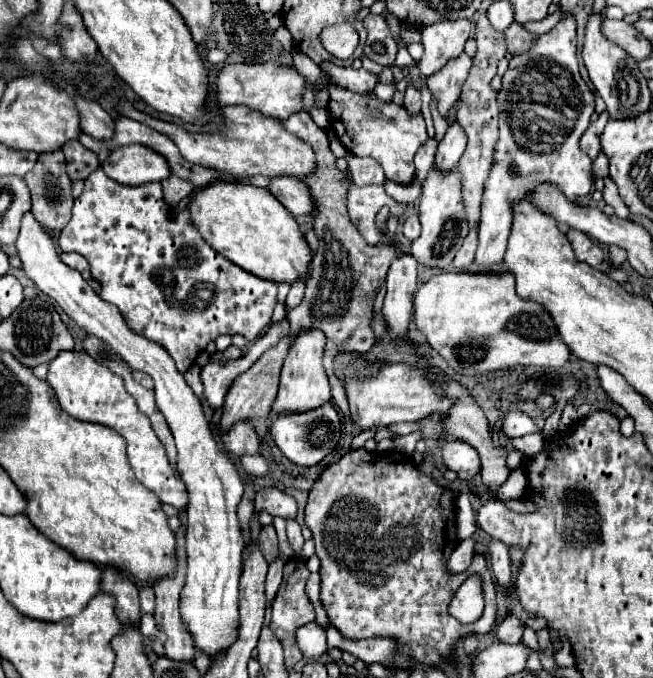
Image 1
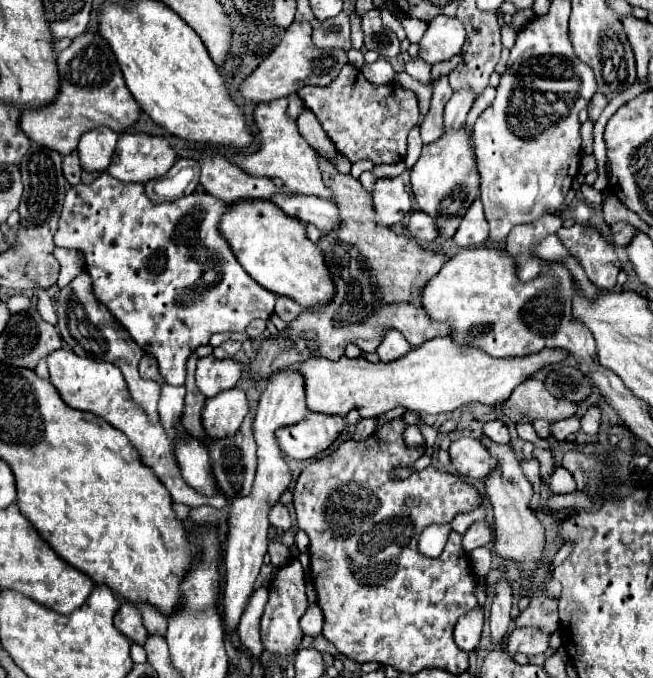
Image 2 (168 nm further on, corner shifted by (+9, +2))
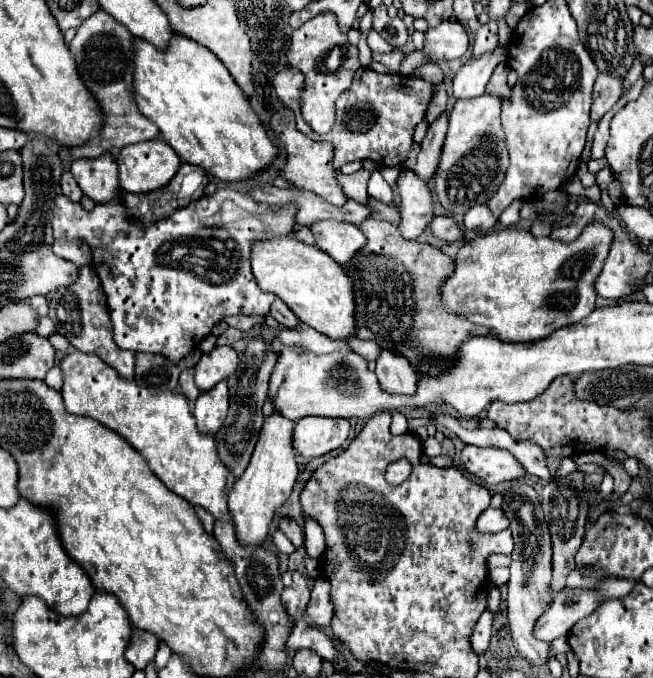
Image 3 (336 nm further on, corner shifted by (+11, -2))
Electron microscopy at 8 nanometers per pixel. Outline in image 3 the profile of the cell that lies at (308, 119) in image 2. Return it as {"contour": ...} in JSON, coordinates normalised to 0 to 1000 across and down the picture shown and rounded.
{"contour":[[[551,249],[548,255],[536,258],[536,264],[527,264],[521,267],[521,273],[527,273],[527,285],[548,296],[548,299],[560,299],[564,296],[564,285],[560,285],[560,273],[564,273],[564,264],[567,264],[570,252],[560,252],[560,249]]]}

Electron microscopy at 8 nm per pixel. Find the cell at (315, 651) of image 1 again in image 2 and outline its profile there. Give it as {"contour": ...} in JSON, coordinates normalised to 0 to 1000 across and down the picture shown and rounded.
{"contour":[[[475,892],[469,907],[459,913],[459,928],[466,937],[472,940],[484,940],[493,934],[493,922],[496,922],[496,910],[493,901],[487,898],[487,892]]]}

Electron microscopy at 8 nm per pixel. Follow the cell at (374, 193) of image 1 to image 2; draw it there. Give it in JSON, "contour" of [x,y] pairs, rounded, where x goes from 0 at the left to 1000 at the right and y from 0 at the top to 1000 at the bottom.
{"contour":[[[616,255],[606,264],[579,264],[567,282],[573,299],[576,329],[600,335],[616,329],[619,317],[631,308],[628,255]]]}

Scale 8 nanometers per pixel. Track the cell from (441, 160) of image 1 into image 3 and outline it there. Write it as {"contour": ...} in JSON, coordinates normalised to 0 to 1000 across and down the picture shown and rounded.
{"contour":[[[763,66],[760,75],[738,81],[735,87],[717,87],[695,114],[695,143],[698,146],[723,146],[741,137],[744,122],[750,119],[753,105],[760,96],[775,93],[775,69]]]}

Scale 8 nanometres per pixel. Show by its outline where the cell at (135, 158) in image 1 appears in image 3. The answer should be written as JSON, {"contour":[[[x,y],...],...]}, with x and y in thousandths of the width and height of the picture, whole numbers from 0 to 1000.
{"contour":[[[233,205],[221,211],[196,214],[181,229],[181,258],[184,258],[184,276],[199,285],[233,285],[248,276],[254,276],[263,261],[270,258],[273,246],[279,243],[270,223],[248,205]]]}

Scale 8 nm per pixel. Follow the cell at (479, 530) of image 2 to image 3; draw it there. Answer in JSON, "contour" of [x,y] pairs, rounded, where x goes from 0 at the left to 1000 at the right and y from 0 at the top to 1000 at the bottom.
{"contour":[[[747,748],[735,765],[732,765],[732,783],[750,783],[750,786],[760,786],[760,783],[769,783],[778,777],[778,763],[772,760],[769,751],[757,751],[757,748]]]}

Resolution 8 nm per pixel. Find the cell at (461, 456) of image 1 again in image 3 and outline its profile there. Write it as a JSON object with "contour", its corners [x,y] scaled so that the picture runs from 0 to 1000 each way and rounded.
{"contour":[[[714,656],[708,665],[708,683],[717,698],[735,704],[747,718],[769,709],[799,706],[806,701],[806,692],[799,689],[799,683],[793,683],[790,674],[784,674],[781,665],[760,659],[741,662],[729,656]]]}

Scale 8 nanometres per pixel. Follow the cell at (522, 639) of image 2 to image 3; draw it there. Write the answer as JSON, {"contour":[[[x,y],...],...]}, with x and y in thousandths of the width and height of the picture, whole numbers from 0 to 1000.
{"contour":[[[922,854],[922,857],[919,857],[916,863],[910,863],[910,866],[879,866],[879,869],[864,866],[864,869],[858,872],[858,878],[848,881],[845,895],[824,913],[818,934],[821,934],[821,940],[830,942],[830,945],[848,945],[848,942],[855,942],[855,940],[867,937],[867,934],[879,925],[882,916],[900,910],[925,883],[956,881],[956,878],[962,878],[962,875],[968,872],[968,866],[971,866],[971,854]]]}

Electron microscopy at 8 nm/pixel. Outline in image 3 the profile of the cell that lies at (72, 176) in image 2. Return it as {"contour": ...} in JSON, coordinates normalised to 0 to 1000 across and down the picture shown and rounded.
{"contour":[[[101,252],[101,255],[95,258],[92,276],[95,276],[95,285],[98,285],[101,291],[107,291],[107,294],[116,296],[116,299],[123,299],[126,282],[123,282],[123,276],[119,276],[119,270],[116,270],[116,264],[113,264],[113,258],[110,258],[107,252]]]}

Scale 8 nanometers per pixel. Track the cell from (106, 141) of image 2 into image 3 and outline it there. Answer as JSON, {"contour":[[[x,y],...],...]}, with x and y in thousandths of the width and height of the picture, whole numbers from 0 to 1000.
{"contour":[[[165,226],[150,235],[113,237],[107,252],[116,261],[126,285],[144,299],[165,299],[178,282],[187,282],[181,270],[181,243]]]}

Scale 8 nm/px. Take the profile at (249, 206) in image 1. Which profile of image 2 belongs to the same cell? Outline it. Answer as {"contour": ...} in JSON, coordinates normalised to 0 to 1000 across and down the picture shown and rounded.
{"contour":[[[389,296],[389,299],[358,299],[346,308],[346,314],[337,323],[337,344],[352,358],[352,367],[371,397],[401,423],[413,426],[423,435],[447,438],[453,447],[459,447],[466,456],[493,453],[493,447],[502,447],[511,435],[511,420],[505,412],[505,403],[499,397],[499,388],[493,382],[490,367],[484,358],[478,358],[469,350],[466,332],[456,323],[447,323],[438,317],[429,305],[423,305],[417,296]]]}

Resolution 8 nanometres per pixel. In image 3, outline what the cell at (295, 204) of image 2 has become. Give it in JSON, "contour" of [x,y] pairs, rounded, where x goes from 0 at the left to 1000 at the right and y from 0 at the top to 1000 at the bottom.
{"contour":[[[487,326],[478,335],[484,350],[484,364],[502,373],[518,391],[533,394],[539,376],[557,364],[557,344],[539,329],[515,329],[515,326]]]}

